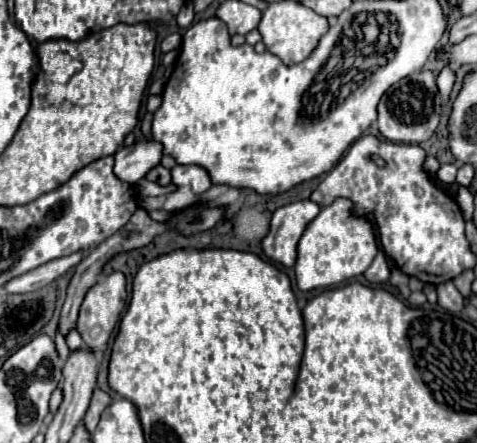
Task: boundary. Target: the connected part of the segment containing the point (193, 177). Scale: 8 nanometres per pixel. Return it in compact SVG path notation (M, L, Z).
M176 165L172 169L172 183L182 187L188 185L194 193L206 193L212 187L212 179L208 177L208 171L200 165Z

